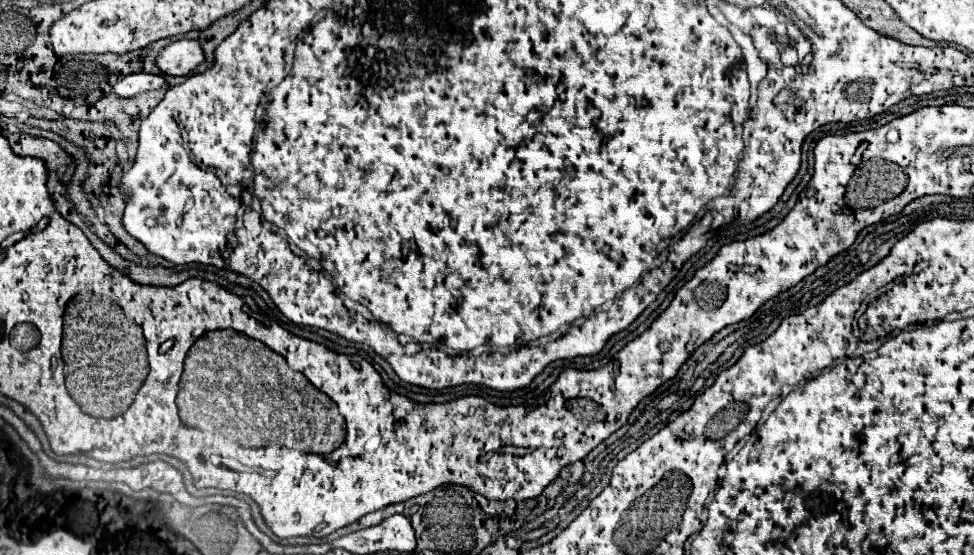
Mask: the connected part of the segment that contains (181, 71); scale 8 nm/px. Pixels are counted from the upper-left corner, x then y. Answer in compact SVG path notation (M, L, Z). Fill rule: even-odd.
M182 39L166 45L154 63L164 75L190 75L204 63L204 53L198 41Z

